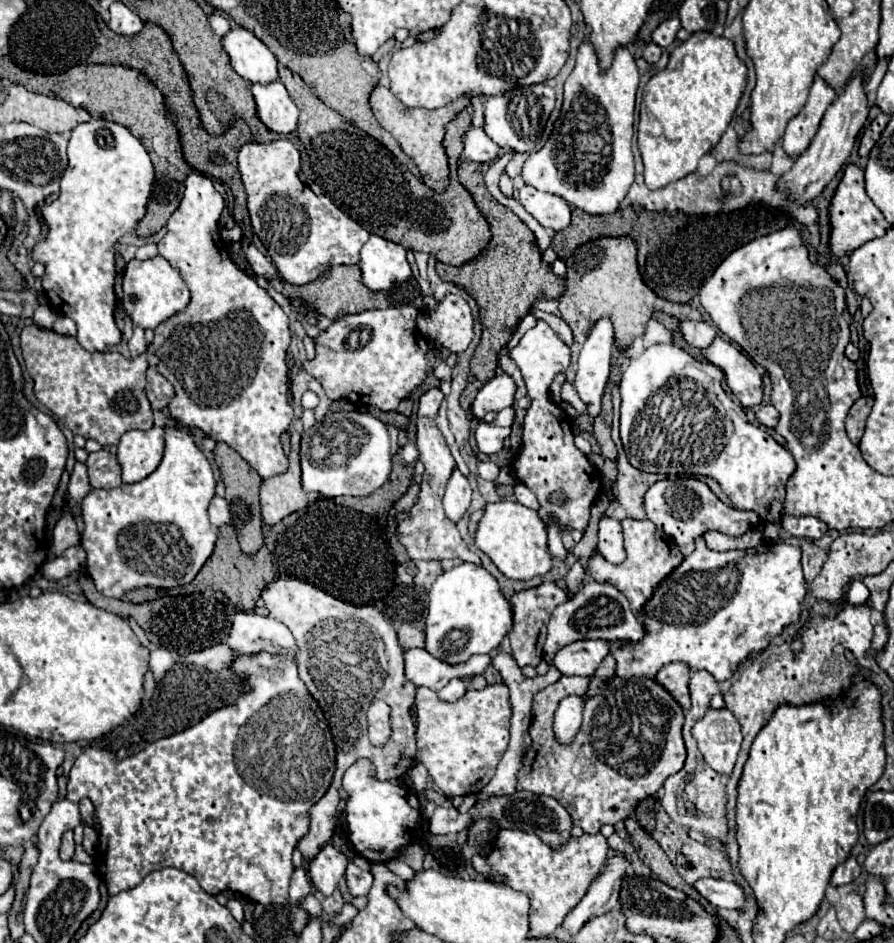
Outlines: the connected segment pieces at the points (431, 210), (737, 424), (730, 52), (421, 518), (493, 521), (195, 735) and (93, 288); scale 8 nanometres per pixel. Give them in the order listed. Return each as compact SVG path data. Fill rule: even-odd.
M278 66L278 76L294 104L298 104L300 118L296 132L306 146L312 170L322 180L324 194L352 220L360 222L370 234L388 238L412 252L426 252L450 266L462 266L490 246L490 226L470 192L456 178L456 166L464 150L464 130L472 126L472 112L462 110L446 130L444 146L448 150L452 178L448 190L438 194L434 190L422 190L422 186L402 186L402 172L390 172L390 160L384 160L384 146L376 138L322 104L302 78L286 66Z
M674 342L654 344L632 358L620 378L620 436L630 464L638 470L656 474L710 476L738 510L752 510L762 520L780 524L792 536L810 540L822 538L828 532L828 526L818 518L796 518L782 512L784 486L796 472L796 462L766 430L748 422L742 406L722 390L722 378L724 374L720 368L710 362L698 362ZM664 404L670 404L672 410L666 418L660 418L658 410ZM680 414L684 414L684 418L680 418L684 438L668 440L664 430L666 426L670 428ZM658 424L662 426L662 438L654 436Z
M700 30L672 50L668 66L650 78L642 94L638 150L644 160L644 180L650 190L676 182L696 170L700 158L726 132L744 94L746 80L748 68L738 58L730 38Z
M438 388L426 392L420 398L420 408L418 408L418 452L420 452L420 462L424 464L426 472L422 476L418 502L412 506L408 516L400 514L396 518L398 536L400 536L400 542L406 546L406 552L412 560L462 558L464 562L480 564L480 558L468 550L468 546L460 538L458 528L446 518L446 514L442 510L442 496L444 496L448 478L452 476L452 470L456 468L456 460L452 458L450 448L448 448L442 432L436 426L436 414L438 414L438 408L440 408L442 400L444 400L444 394Z
M502 500L498 504L488 504L474 538L476 548L482 550L506 578L532 580L534 576L544 576L552 570L552 556L546 544L544 522L536 510L530 510L518 502Z
M268 652L240 656L240 658L236 658L236 662L232 662L232 674L240 674L240 678L248 678L248 686L250 686L250 690L240 694L240 698L232 706L222 706L220 710L208 714L204 720L200 720L192 728L148 744L140 754L118 762L114 768L104 768L104 750L98 750L98 748L84 750L82 756L74 762L74 766L70 770L66 798L72 802L90 798L96 808L96 816L98 816L98 824L100 824L100 852L96 858L96 866L98 866L98 872L104 878L110 894L118 894L118 892L138 886L144 880L144 876L150 874L152 870L162 870L162 868L174 866L178 870L188 872L190 876L194 876L200 882L202 890L212 896L216 896L218 892L230 890L230 892L248 896L250 900L260 902L264 906L288 902L288 884L290 884L290 876L294 872L292 852L296 850L300 838L304 838L304 834L308 832L308 810L328 792L328 786L332 784L334 770L336 770L336 744L334 744L334 736L330 732L324 712L320 710L320 706L312 698L312 694L308 694L308 686L304 686L302 678L298 676L298 666L296 666L294 658L286 658L282 654L268 654Z
M92 118L72 130L68 168L60 182L58 200L40 206L44 224L50 230L46 240L32 250L32 258L46 264L44 292L52 308L76 322L76 340L88 352L102 352L122 340L122 332L114 324L114 246L144 218L152 184L154 168L142 142L122 124Z

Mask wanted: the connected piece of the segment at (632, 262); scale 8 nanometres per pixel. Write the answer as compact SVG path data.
M628 236L620 238L596 238L580 248L566 260L568 274L566 274L566 292L558 300L560 302L560 316L574 332L572 354L578 354L578 348L584 342L586 330L592 322L600 318L610 318L614 324L616 346L626 348L632 344L636 336L642 336L646 330L646 322L650 320L652 312L662 310L680 320L702 321L701 313L690 308L689 304L668 302L658 298L642 280L638 262L636 262L636 242Z

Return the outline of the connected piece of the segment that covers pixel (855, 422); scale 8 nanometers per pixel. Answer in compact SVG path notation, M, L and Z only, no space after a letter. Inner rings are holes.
M862 396L848 412L848 418L846 418L846 432L848 432L848 438L858 444L862 434L864 434L866 426L866 418L870 414L870 408L872 408L874 400L870 396Z

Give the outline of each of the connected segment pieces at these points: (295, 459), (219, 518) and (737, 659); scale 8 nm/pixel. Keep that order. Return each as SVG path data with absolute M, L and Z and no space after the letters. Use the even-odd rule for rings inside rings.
M296 420L292 426L292 452L290 452L290 468L284 474L272 476L260 486L260 504L262 504L262 520L268 526L278 524L292 512L298 512L312 504L318 494L308 494L300 482L300 434L302 420Z
M214 496L212 502L210 502L210 508L208 508L208 514L210 514L210 522L220 528L220 526L226 526L230 524L230 510L228 510L228 502L220 496Z
M696 538L696 550L690 554L690 556L684 556L684 562L656 588L654 592L654 598L646 604L646 610L644 610L644 616L640 618L640 622L644 624L646 628L646 634L640 642L630 642L626 648L620 648L618 642L612 644L612 650L610 654L616 658L616 676L622 676L622 678L630 678L630 676L646 676L646 678L654 678L658 674L658 670L670 662L686 662L690 666L690 670L702 670L706 668L718 682L722 680L728 680L732 678L732 674L738 670L740 664L744 664L750 656L754 654L760 654L790 622L796 622L798 616L800 616L800 608L802 608L802 600L806 596L806 580L804 580L804 574L802 574L802 564L800 564L800 558L802 558L802 550L798 546L792 546L792 544L784 544L784 542L766 542L760 546L760 550L756 548L750 548L750 550L726 550L726 552L716 552L716 550L710 550L704 542L704 538Z

